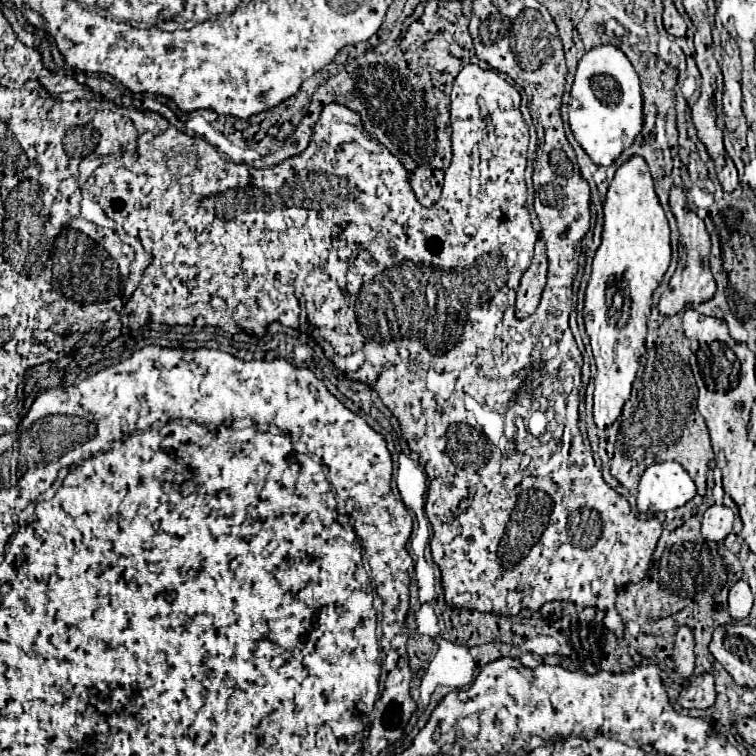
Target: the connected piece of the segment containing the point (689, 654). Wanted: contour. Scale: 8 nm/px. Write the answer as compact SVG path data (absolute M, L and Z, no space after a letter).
M680 627L674 635L674 665L680 677L690 677L694 671L694 635L690 627Z

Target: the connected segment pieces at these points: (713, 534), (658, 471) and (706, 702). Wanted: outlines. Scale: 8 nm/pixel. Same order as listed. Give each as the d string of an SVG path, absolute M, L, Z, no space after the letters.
M712 505L702 519L702 537L710 541L724 541L732 531L735 512L726 505Z
M676 461L650 465L638 485L638 511L658 513L686 505L696 495L696 485L688 471Z
M704 673L700 677L696 677L688 689L684 689L678 697L678 703L684 709L708 709L714 705L716 699L716 691L714 691L714 675L712 673Z

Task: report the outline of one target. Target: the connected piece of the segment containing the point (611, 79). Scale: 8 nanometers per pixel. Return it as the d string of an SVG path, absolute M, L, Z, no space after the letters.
M598 45L584 53L574 75L568 107L572 135L596 165L610 165L632 145L642 129L642 93L638 73L616 45Z

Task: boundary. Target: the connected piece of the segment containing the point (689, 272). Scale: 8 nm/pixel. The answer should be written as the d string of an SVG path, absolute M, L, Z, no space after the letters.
M672 187L670 189L670 209L676 217L678 223L678 231L680 231L680 245L684 247L684 257L680 257L678 261L678 269L674 273L674 277L668 283L668 289L662 293L660 303L658 303L658 311L662 315L676 315L680 311L684 311L684 307L688 303L704 303L710 301L716 293L716 281L712 277L712 271L708 267L708 255L710 255L710 235L706 231L704 221L688 207L686 203L686 195L684 189L680 187Z

